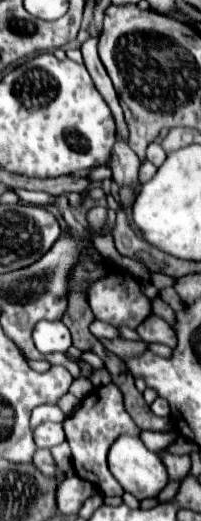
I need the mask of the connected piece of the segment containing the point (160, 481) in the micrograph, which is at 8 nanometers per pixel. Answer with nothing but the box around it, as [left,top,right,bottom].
[109,434,169,500]

